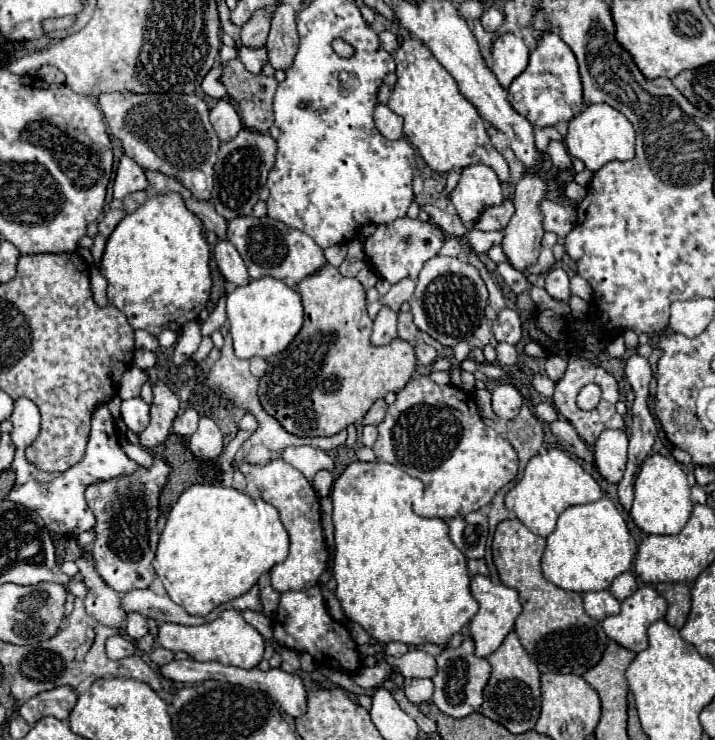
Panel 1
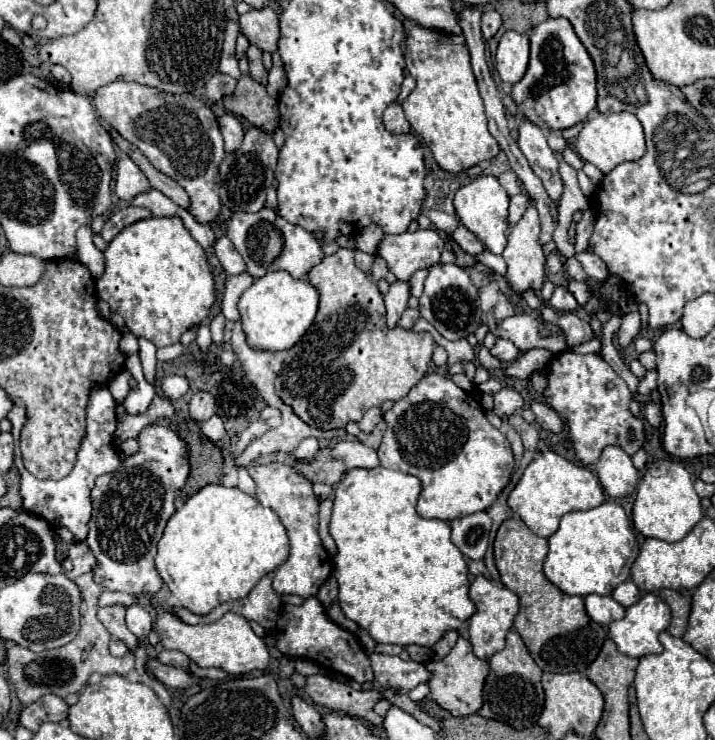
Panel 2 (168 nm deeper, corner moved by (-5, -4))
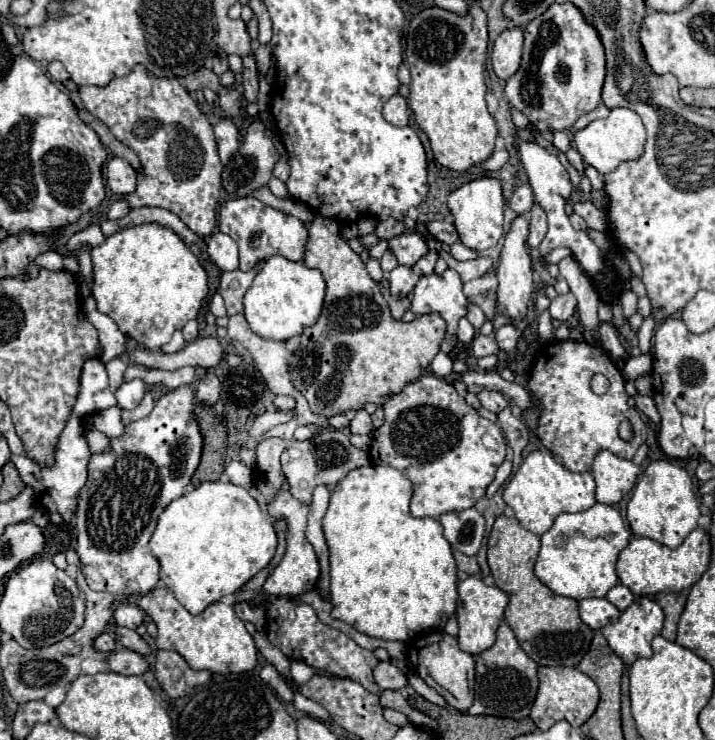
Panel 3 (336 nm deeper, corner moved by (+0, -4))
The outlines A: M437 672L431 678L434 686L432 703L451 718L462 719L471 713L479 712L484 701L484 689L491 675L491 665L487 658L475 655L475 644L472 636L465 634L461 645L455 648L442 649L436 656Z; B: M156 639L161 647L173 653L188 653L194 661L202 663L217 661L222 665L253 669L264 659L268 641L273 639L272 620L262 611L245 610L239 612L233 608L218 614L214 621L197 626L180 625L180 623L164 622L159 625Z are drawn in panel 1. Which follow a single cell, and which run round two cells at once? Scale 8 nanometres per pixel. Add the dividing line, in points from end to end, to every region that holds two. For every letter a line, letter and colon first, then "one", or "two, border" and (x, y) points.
A: one
B: two, border (242, 612), (242, 616), (267, 641)

